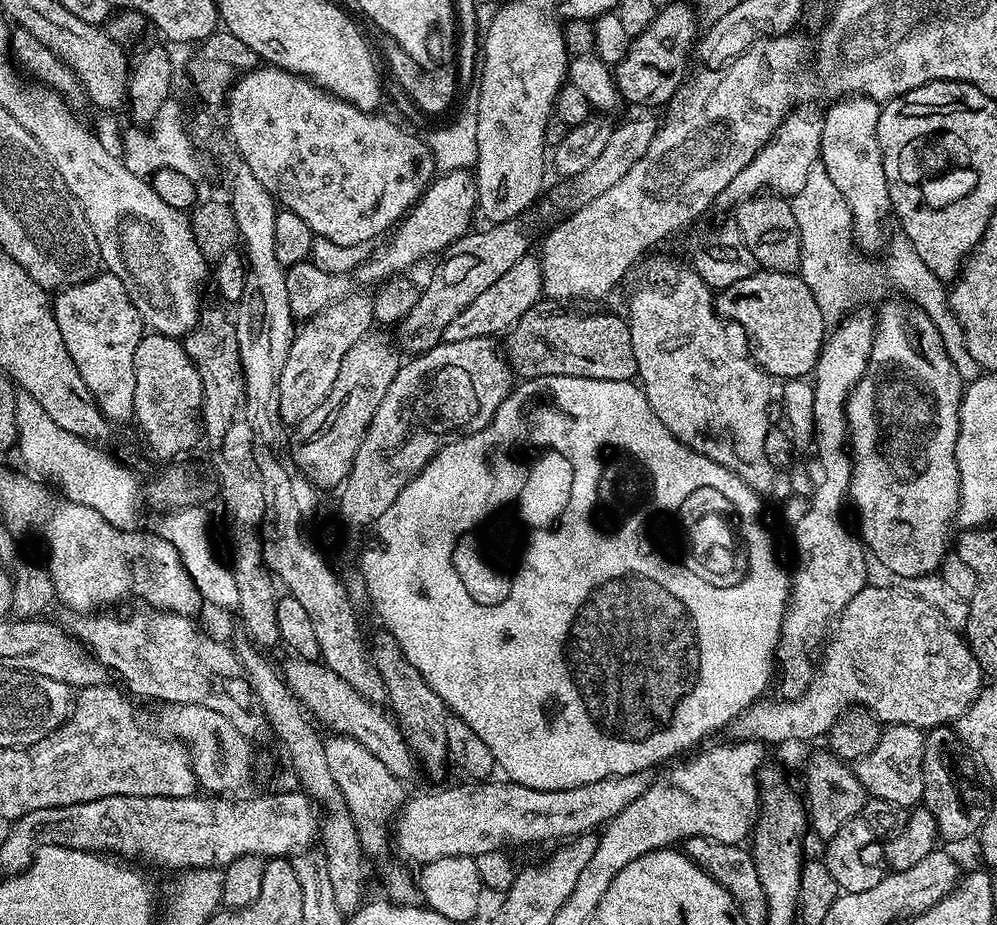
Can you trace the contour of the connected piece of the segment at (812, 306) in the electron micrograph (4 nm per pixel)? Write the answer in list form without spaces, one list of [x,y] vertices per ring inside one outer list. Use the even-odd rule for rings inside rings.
[[[758,270],[750,278],[734,282],[734,286],[719,289],[714,303],[721,321],[733,320],[744,328],[751,359],[769,377],[780,376],[781,381],[799,380],[815,369],[826,343],[826,325],[818,302],[814,302],[814,294],[810,294],[810,286],[806,286],[796,272]]]

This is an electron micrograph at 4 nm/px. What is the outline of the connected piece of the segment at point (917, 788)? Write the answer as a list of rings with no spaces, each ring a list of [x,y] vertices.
[[[893,724],[881,731],[878,746],[874,746],[870,754],[866,754],[854,764],[858,782],[862,782],[869,797],[885,800],[909,810],[923,801],[924,737],[925,733],[921,729],[905,724]]]

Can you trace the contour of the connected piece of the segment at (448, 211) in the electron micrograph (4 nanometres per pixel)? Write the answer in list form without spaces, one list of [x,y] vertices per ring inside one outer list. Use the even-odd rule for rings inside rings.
[[[471,171],[439,175],[424,191],[419,203],[405,217],[403,223],[395,229],[392,241],[381,252],[374,256],[369,255],[364,263],[355,269],[354,277],[356,276],[360,284],[376,286],[397,274],[407,273],[407,268],[414,267],[419,260],[424,260],[435,252],[443,253],[451,249],[456,241],[468,235],[473,227],[472,212],[474,216],[477,208],[476,178]]]

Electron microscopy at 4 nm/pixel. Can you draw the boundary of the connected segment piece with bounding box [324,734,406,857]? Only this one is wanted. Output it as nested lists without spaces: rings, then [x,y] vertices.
[[[329,735],[324,740],[326,750],[327,765],[334,776],[334,782],[338,784],[338,788],[345,796],[346,806],[352,815],[356,824],[358,838],[360,839],[363,851],[370,857],[376,856],[384,847],[390,844],[390,828],[384,825],[384,820],[388,822],[395,821],[399,811],[406,803],[406,795],[404,796],[405,781],[394,778],[394,774],[390,774],[390,770],[386,770],[386,766],[382,766],[382,762],[374,756],[362,744],[353,738],[353,736],[337,736]]]

